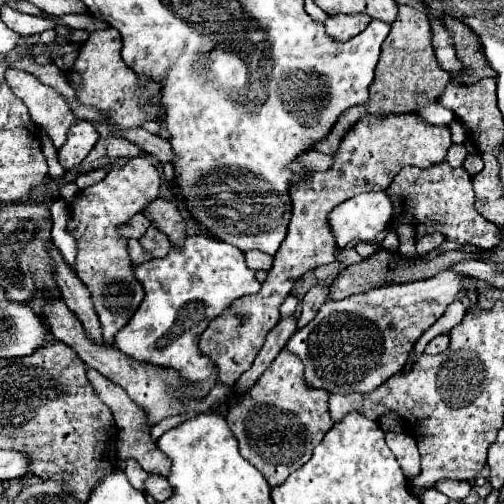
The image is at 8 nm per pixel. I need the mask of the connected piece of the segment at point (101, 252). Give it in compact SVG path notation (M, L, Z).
M139 156L131 158L127 164L113 166L101 182L81 190L69 206L67 230L77 240L77 276L91 292L105 344L113 344L115 334L129 324L143 302L143 288L131 272L131 258L125 246L127 240L117 234L117 226L155 200L159 196L159 186L159 170L145 156Z

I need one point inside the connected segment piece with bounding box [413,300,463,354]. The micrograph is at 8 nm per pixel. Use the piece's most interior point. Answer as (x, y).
(453, 315)

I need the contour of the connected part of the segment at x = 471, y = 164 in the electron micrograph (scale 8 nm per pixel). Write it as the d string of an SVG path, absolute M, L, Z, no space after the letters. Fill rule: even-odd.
M467 154L467 158L465 158L465 162L463 162L463 168L471 174L471 176L475 176L475 174L479 174L481 170L483 170L483 160L481 160L481 156L479 154Z

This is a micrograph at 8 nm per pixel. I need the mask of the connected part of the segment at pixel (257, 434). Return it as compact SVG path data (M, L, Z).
M283 348L257 384L231 402L227 424L239 442L239 452L271 486L281 484L291 472L299 470L311 458L313 448L331 430L333 420L329 418L327 398L329 392L305 384L301 360Z

